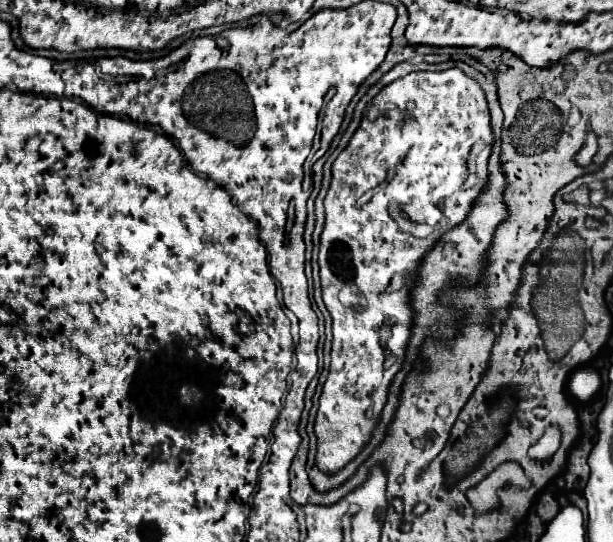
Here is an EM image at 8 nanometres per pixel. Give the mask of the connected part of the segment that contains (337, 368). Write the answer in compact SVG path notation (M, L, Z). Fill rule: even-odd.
M449 68L449 70L443 70L443 72L411 72L411 74L407 74L407 76L403 76L403 78L399 78L399 80L395 80L395 82L391 82L391 84L387 84L387 86L385 86L385 88L383 88L383 90L381 90L381 92L379 92L379 94L377 94L377 96L375 96L375 98L373 98L373 100L371 100L371 102L369 102L369 104L367 104L367 108L365 108L365 112L363 112L363 120L361 120L361 124L359 124L359 128L357 128L357 132L355 132L355 134L353 134L353 138L351 138L351 140L349 140L349 144L347 144L347 148L345 148L345 150L343 150L343 152L341 152L341 154L339 154L339 156L337 156L337 160L335 160L335 162L333 162L333 166L331 166L331 172L333 172L333 178L331 178L331 186L329 186L329 192L327 192L327 196L325 196L325 202L323 202L323 204L325 204L325 228L323 228L323 232L321 232L321 246L319 246L319 268L321 268L321 288L323 288L323 302L325 302L325 306L327 306L327 310L329 310L329 314L331 314L331 318L333 318L333 350L331 350L331 370L329 370L329 376L327 376L327 382L325 382L325 386L323 386L323 394L321 394L321 398L319 398L319 410L317 410L317 418L315 418L315 434L317 434L317 438L319 438L319 444L317 444L317 466L319 466L319 468L321 468L321 470L323 470L323 472L327 472L327 474L333 474L333 472L337 472L337 470L339 470L339 468L343 468L343 466L345 466L345 464L347 464L347 462L351 462L351 460L353 460L353 458L355 458L355 456L357 456L357 454L359 454L359 450L361 450L361 448L363 448L363 444L365 444L365 442L367 442L367 440L369 440L369 438L371 438L371 432L373 432L373 428L375 428L375 424L377 424L377 420L379 420L379 414L381 414L381 410L383 410L383 404L385 404L385 400L387 400L387 388L389 388L389 384L391 384L391 380L393 380L393 376L395 376L395 374L397 374L397 370L399 370L399 368L401 368L401 364L403 364L403 354L405 354L405 348L407 348L407 342L409 342L409 326L411 326L411 318L413 318L413 314L411 314L411 308L409 308L409 290L411 290L411 286L413 286L413 280L415 280L415 268L417 268L417 264L419 264L419 260L421 260L421 258L423 258L423 254L425 254L425 252L427 252L427 250L429 250L429 248L431 248L431 246L433 246L433 244L435 244L435 242L433 242L433 240L421 240L421 238L415 238L415 236L413 236L413 234L409 234L409 232L403 232L403 230L401 230L401 228L399 228L399 226L397 226L397 220L395 220L395 218L393 218L393 216L391 216L391 202L399 202L399 204L405 204L405 206L403 206L403 210L405 210L405 216L407 216L407 218L413 218L413 220L419 220L419 222L423 222L423 224L427 224L427 226L431 226L431 228L433 228L433 236L435 236L435 240L437 240L437 236L441 236L441 234L443 234L443 232L445 232L445 230L449 230L449 228L453 228L453 226L455 226L455 224L459 224L459 222L461 222L461 220L463 220L463 218L465 218L465 216L467 216L467 212L469 212L469 208L471 208L471 202L473 202L473 200L475 200L475 196L477 196L477 192L479 192L479 190L481 190L481 188L479 188L479 186L471 186L471 188L461 188L461 186L463 186L463 182L465 182L465 178L467 178L467 166L465 166L465 158L467 158L467 156L469 156L469 152L471 152L471 150L475 150L475 158L477 158L477 164L479 164L479 166L477 166L477 168L481 168L481 162L485 162L485 164L487 164L487 158L489 158L489 152L491 152L491 142L493 142L493 138L491 138L491 117L490 117L490 112L489 112L489 108L487 108L487 102L485 102L485 94L483 94L483 90L481 90L481 88L479 88L479 84L477 84L477 82L475 82L475 80L471 80L471 78L469 78L469 76L465 76L465 74L463 74L463 72L461 72L461 70L459 70L459 68ZM383 162L385 162L385 170L389 170L389 166L392 166L392 165L394 165L394 164L395 164L395 176L393 176L393 178L391 178L391 180L393 180L393 182L395 182L395 190L393 190L393 186L383 186L383 184L381 184L381 186L377 186L377 184L379 184L379 182L383 182L383 180L385 180L385 178L383 178L383 168L381 168L381 166L383 166ZM375 186L377 186L377 190L375 190L375 192L377 192L377 194L375 194L375 196L373 196L373 194L371 194L371 198L367 198L367 196L365 196L365 200L363 200L363 198L361 198L361 196L363 196L363 194L365 194L365 192L367 192L367 191L369 191L369 190L371 190L371 189L374 189L374 188L375 188ZM345 286L349 286L349 288L351 288L351 290L353 290L353 304L343 304L343 302L341 302L341 300L339 300L339 292L341 292L341 290L343 290L343 288L345 288ZM379 328L381 328L381 330L383 330L383 332L381 332L381 338L379 338L379 334L377 334L377 330L379 330Z

